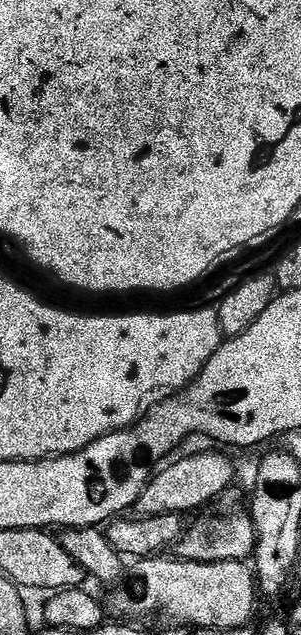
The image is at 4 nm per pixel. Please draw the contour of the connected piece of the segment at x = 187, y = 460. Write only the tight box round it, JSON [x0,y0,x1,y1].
[134,451,235,517]

